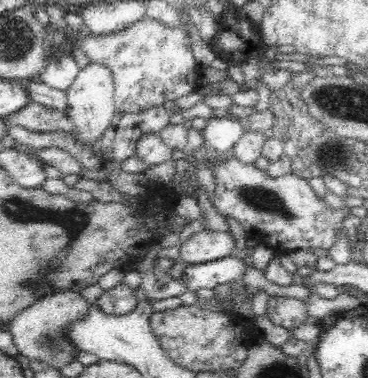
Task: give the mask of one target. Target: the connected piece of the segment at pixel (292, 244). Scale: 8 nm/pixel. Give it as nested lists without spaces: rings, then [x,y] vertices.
[[[219,154],[218,157],[210,161],[213,163],[210,169],[216,184],[211,200],[218,210],[218,214],[236,219],[249,233],[252,242],[264,244],[278,254],[286,254],[302,248],[309,250],[315,247],[330,249],[337,240],[336,229],[343,227],[344,217],[352,215],[348,210],[334,209],[324,200],[320,200],[312,190],[308,180],[296,177],[293,173],[271,177],[265,170],[256,168],[256,165],[244,164],[235,156],[226,158],[225,154]]]

